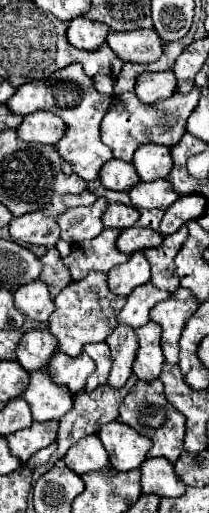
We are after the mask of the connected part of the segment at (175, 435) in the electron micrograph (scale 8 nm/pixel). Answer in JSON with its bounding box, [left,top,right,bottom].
[119,379,185,463]

